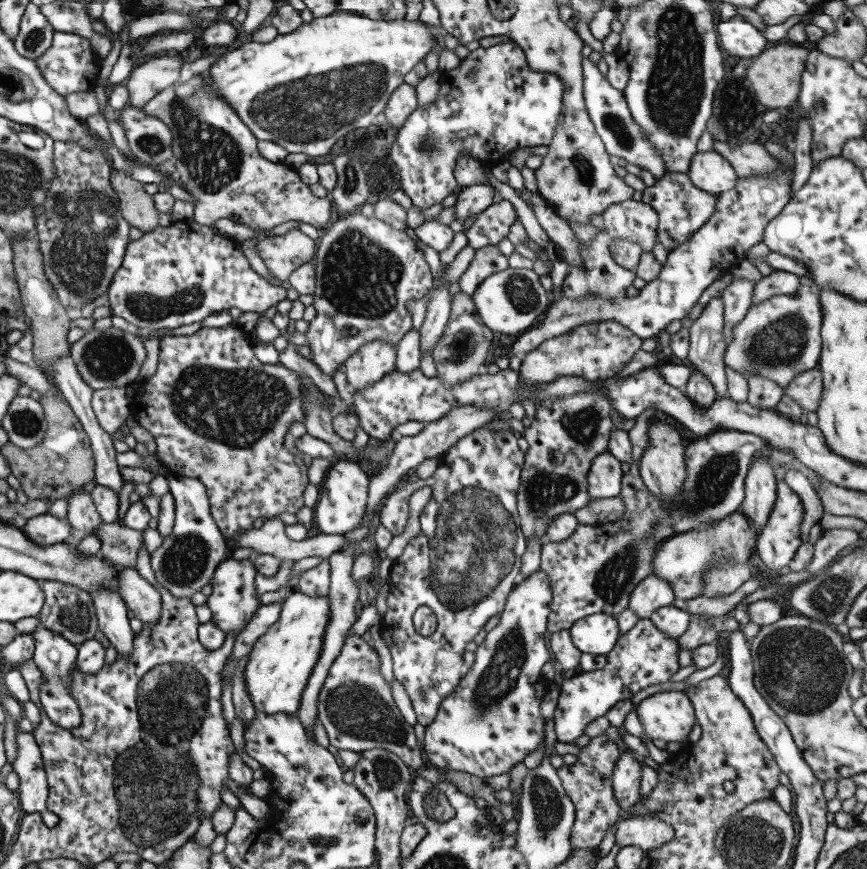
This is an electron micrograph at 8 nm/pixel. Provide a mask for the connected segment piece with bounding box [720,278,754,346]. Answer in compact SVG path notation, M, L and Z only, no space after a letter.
M733 279L720 294L723 303L723 338L725 346L732 340L733 327L745 316L750 306L754 284L747 279Z

